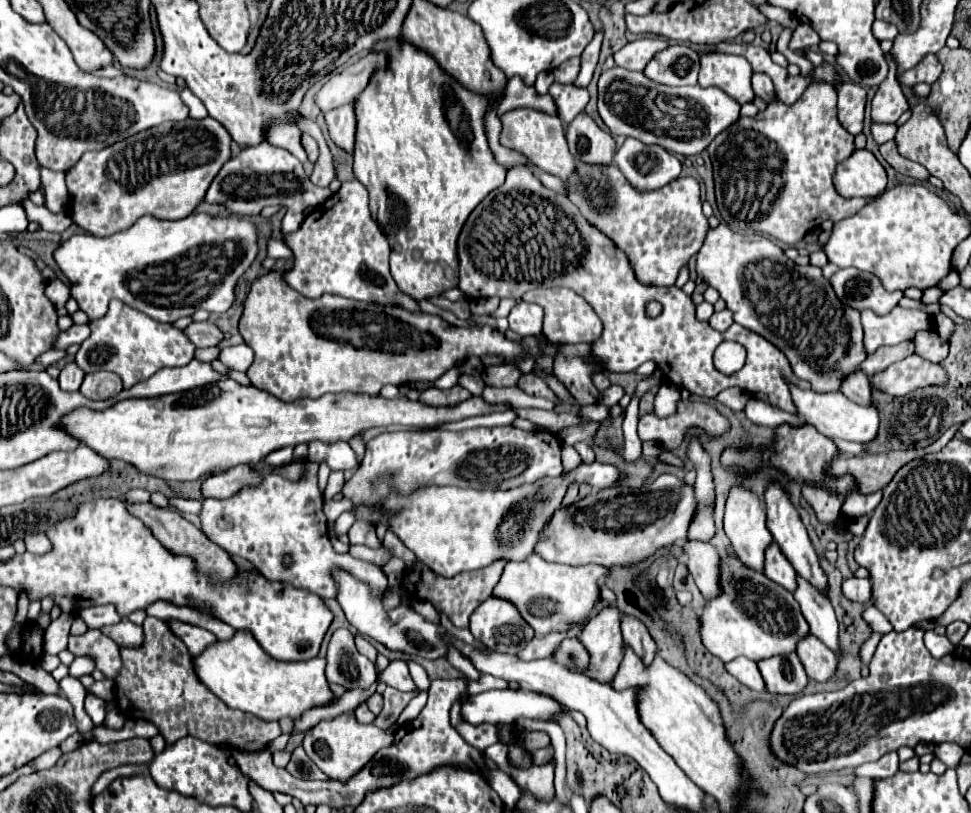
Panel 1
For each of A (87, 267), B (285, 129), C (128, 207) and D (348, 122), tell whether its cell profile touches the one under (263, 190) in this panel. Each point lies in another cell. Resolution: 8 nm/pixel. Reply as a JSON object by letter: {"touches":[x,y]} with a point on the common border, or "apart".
{"A":{"touches":[237,216]},"B":{"touches":[286,149]},"C":{"touches":[213,178]},"D":"apart"}

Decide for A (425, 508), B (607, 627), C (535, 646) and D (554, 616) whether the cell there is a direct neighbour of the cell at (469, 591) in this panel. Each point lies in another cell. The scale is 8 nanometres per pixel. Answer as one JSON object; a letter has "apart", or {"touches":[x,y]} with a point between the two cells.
{"A":{"touches":[458,572]},"B":"apart","C":"apart","D":{"touches":[499,577]}}

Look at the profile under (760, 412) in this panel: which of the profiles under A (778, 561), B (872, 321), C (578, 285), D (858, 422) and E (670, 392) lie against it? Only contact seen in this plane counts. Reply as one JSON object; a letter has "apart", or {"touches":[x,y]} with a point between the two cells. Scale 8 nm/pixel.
{"A":"apart","B":"apart","C":{"touches":[773,405]},"D":{"touches":[800,417]},"E":"apart"}

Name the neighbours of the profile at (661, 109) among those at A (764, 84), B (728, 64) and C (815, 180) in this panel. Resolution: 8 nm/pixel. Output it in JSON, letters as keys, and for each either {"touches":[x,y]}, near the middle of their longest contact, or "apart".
{"A":"apart","B":{"touches":[721,90]},"C":{"touches":[722,131]}}

